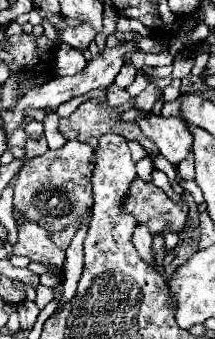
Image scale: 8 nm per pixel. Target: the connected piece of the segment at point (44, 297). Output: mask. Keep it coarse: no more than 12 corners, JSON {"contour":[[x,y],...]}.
{"contour":[[37,287],[37,307],[43,309],[49,301],[55,299],[53,289]]}

